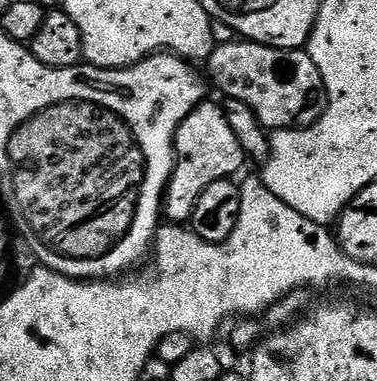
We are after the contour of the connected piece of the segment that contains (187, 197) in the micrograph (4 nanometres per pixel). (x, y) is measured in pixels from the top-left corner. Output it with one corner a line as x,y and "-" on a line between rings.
210,100
203,101
184,119
174,137
174,172
166,186
165,217
174,224
189,223
196,200
204,196
208,184
216,184
221,178
234,178
242,162
240,140
236,140
236,132
232,132
232,124
228,124
222,106
213,106

